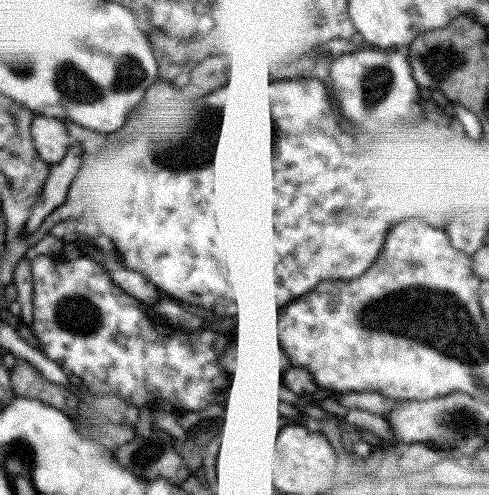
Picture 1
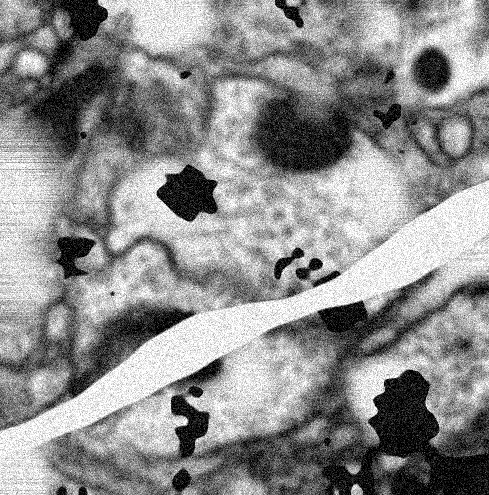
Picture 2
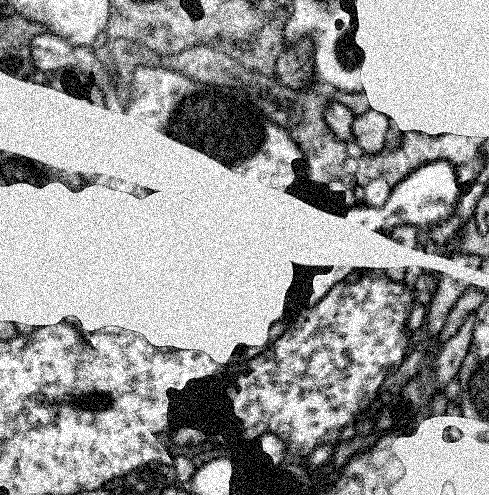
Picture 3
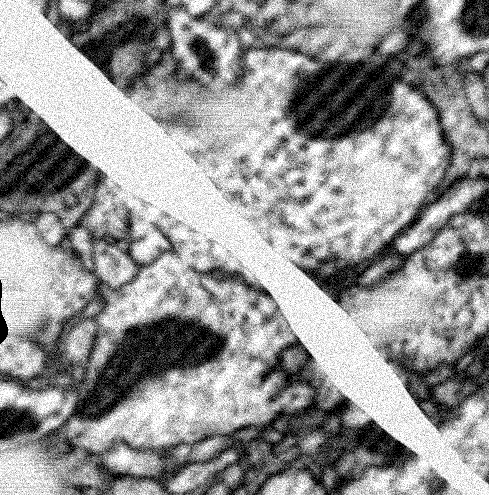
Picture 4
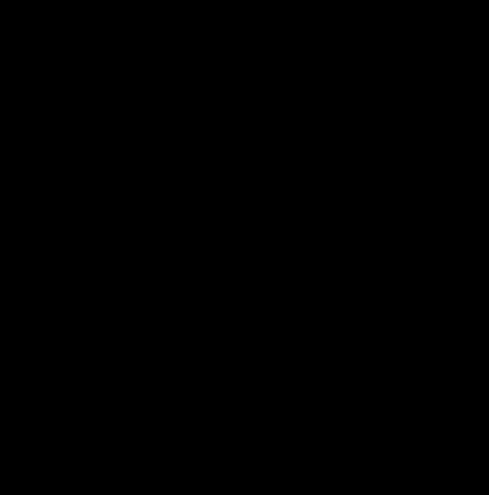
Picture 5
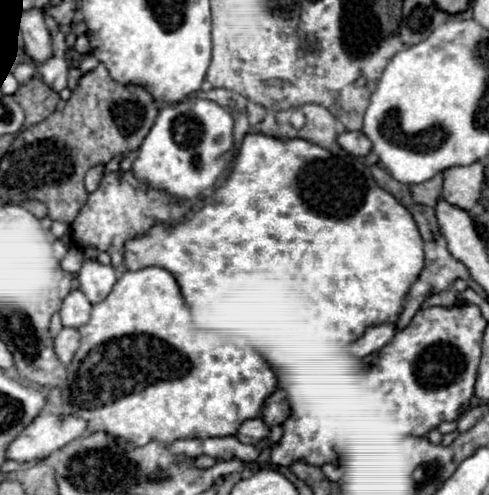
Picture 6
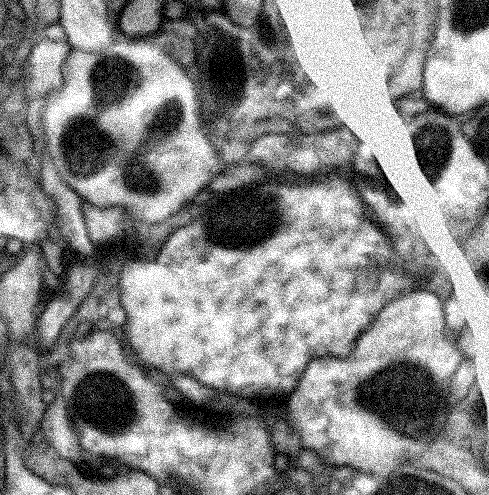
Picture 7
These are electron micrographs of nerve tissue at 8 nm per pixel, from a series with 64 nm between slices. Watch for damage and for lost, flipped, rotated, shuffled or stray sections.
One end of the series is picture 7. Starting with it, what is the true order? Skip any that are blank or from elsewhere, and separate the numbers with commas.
7, 6, 1, 4, 2, 3

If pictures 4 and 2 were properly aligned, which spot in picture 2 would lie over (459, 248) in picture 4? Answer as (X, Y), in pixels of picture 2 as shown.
(453, 329)

